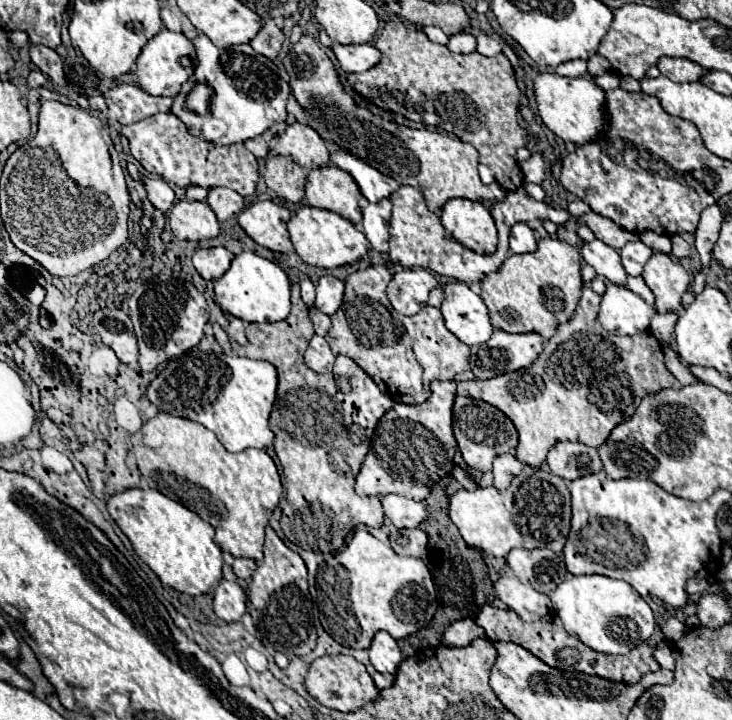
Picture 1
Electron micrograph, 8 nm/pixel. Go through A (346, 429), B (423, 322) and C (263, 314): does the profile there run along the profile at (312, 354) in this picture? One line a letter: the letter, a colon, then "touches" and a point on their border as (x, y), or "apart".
A: touches (308, 366)
B: touches (329, 345)
C: apart

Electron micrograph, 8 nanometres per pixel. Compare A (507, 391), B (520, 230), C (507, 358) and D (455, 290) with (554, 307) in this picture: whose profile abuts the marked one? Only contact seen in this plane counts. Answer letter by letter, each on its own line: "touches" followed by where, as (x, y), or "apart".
A: touches (570, 317)
B: touches (526, 252)
C: touches (521, 332)
D: touches (487, 311)

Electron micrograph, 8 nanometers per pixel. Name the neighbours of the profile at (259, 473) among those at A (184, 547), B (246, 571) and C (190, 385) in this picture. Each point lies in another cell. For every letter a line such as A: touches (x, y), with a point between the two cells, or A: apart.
A: touches (190, 510)
B: touches (248, 558)
C: touches (211, 431)

